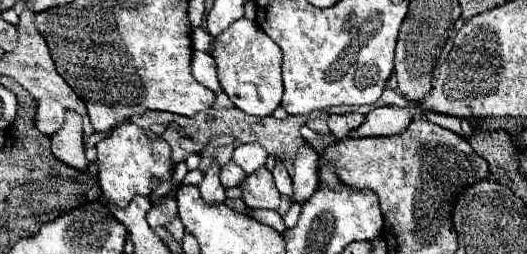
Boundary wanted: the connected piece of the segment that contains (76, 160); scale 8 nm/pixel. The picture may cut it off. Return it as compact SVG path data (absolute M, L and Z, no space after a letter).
M66 112L66 122L64 126L52 134L52 152L54 156L68 164L74 166L76 170L84 170L88 168L88 160L86 160L86 148L84 148L84 124L82 124L82 116L76 112Z

